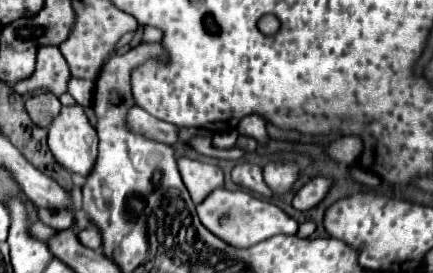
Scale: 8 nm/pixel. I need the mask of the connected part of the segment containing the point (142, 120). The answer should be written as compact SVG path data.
M139 106L129 112L129 124L131 124L131 128L135 128L135 132L139 130L141 134L151 136L153 140L165 142L169 146L175 146L179 142L179 128L177 126L153 118L151 114L143 112Z

